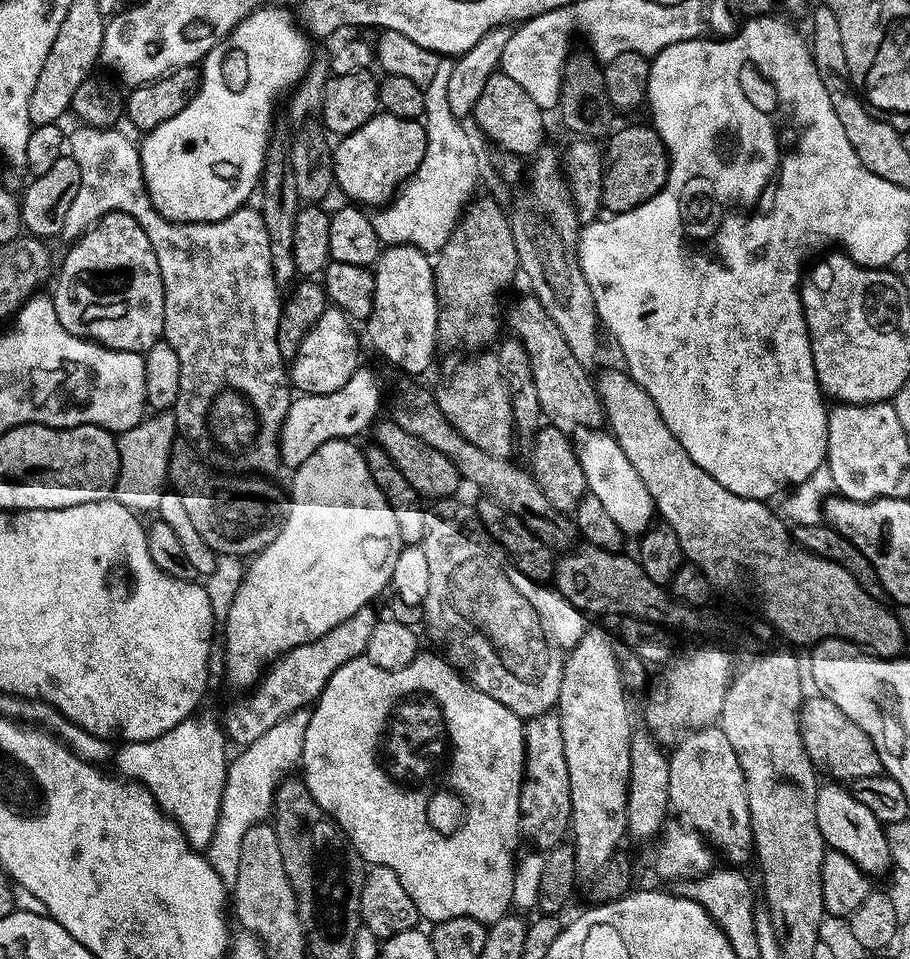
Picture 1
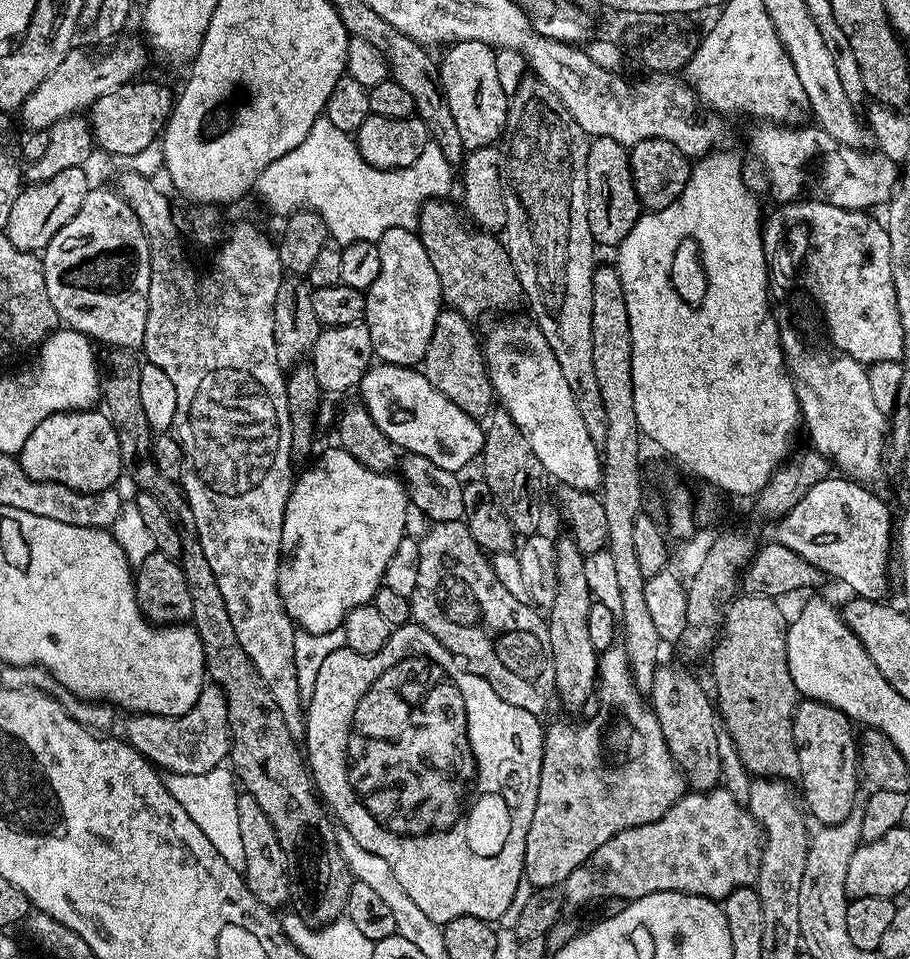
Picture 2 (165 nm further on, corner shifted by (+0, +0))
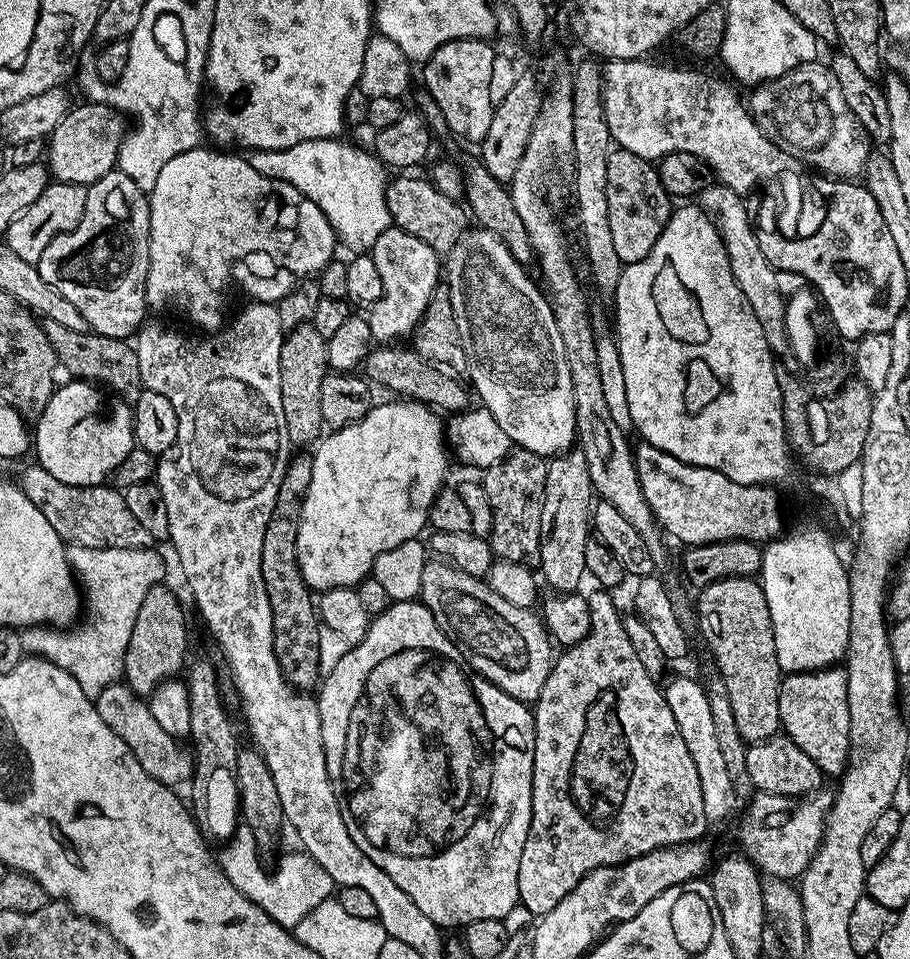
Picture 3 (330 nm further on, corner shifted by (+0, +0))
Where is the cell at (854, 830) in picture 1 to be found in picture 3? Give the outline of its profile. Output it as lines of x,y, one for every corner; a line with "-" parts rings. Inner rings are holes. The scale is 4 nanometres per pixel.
843,667
821,668
815,672
793,672
785,675
780,682
778,714
783,735
798,746
818,766
825,777
843,777
852,751
850,738
850,706
848,705
848,674

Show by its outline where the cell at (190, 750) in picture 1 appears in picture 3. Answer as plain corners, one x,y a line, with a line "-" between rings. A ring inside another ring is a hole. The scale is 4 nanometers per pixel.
245,824
239,825
229,842
221,848
223,849
218,852
217,863
226,874
226,878
229,878
230,884
237,887
248,900
258,905
283,928
295,929
310,910
335,893
336,885
330,874
303,850
284,855
276,866
274,876
270,876
260,864
260,847
253,831

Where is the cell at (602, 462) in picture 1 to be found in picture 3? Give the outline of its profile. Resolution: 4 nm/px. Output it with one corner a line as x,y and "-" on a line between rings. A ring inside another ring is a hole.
472,226
465,230
464,233
458,238
458,242
446,253
446,283
448,285
448,293
450,294
450,306
454,306
454,319
458,321
458,334
462,338
462,346
464,347
464,358
466,361
466,372
472,375
471,387
474,389
476,387
476,392
480,395
479,403
490,410
490,414
494,414
494,419
498,422
498,426
502,426
502,430
506,430
506,434
512,440
513,445
516,448
525,448
528,452
533,452
539,456
545,458
551,458
553,456
558,456
562,452
569,451
577,443
576,439
576,415
574,414
574,390
572,389
572,383
570,382
570,366
566,366
566,350
562,350
562,334
558,334
558,322
554,322
554,314
552,313
551,303
542,291
541,285
536,284
534,281
528,277
529,269
516,261
514,254
510,254
510,250
506,250
506,246
502,243
502,238
498,238
498,234
490,234
490,230
481,228
479,226

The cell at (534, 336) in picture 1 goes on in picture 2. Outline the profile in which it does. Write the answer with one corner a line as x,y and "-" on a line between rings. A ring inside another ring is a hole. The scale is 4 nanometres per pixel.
441,198
438,200
427,200
420,208
420,223
418,225
418,235
422,246
426,246
426,254
430,254
430,263
434,270
438,270
438,286
440,287
441,301
451,311
462,314
468,320
479,321
479,316
484,316
488,311
496,312
492,314
504,314
516,303
521,303
522,293
518,274
514,270
514,262
510,258
507,247
503,239
496,240
491,231
481,230
473,226
466,219
465,213
459,207
451,204
451,199

